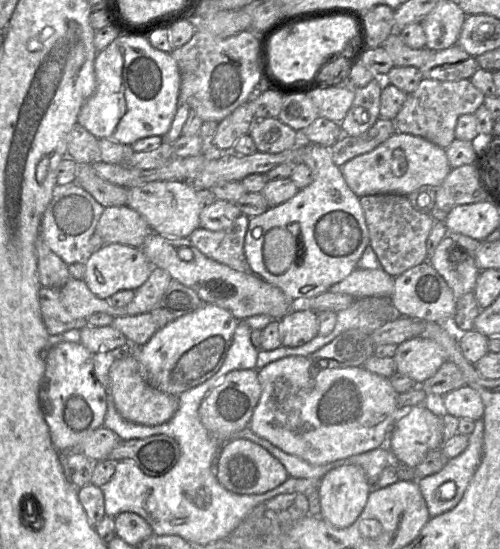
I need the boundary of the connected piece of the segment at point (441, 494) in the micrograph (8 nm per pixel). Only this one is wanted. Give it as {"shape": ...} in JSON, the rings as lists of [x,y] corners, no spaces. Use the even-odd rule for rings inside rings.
{"shape":[[[482,419],[475,421],[475,428],[468,437],[468,446],[461,454],[449,459],[447,464],[439,472],[417,480],[431,518],[447,512],[458,505],[478,469],[483,455],[484,444],[484,423]]]}

